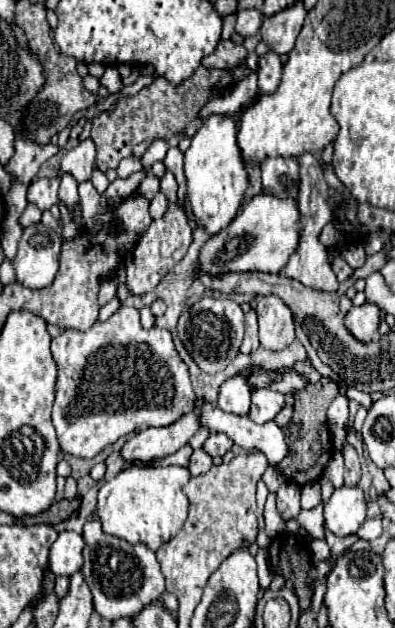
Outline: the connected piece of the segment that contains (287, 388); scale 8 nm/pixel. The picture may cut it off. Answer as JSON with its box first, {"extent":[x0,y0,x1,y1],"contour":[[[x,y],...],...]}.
{"extent":[272,368,306,394],"contour":[[[282,368],[282,378],[272,384],[272,388],[282,392],[282,394],[294,394],[296,390],[302,390],[304,386],[306,386],[306,378],[298,376],[286,368]]]}

